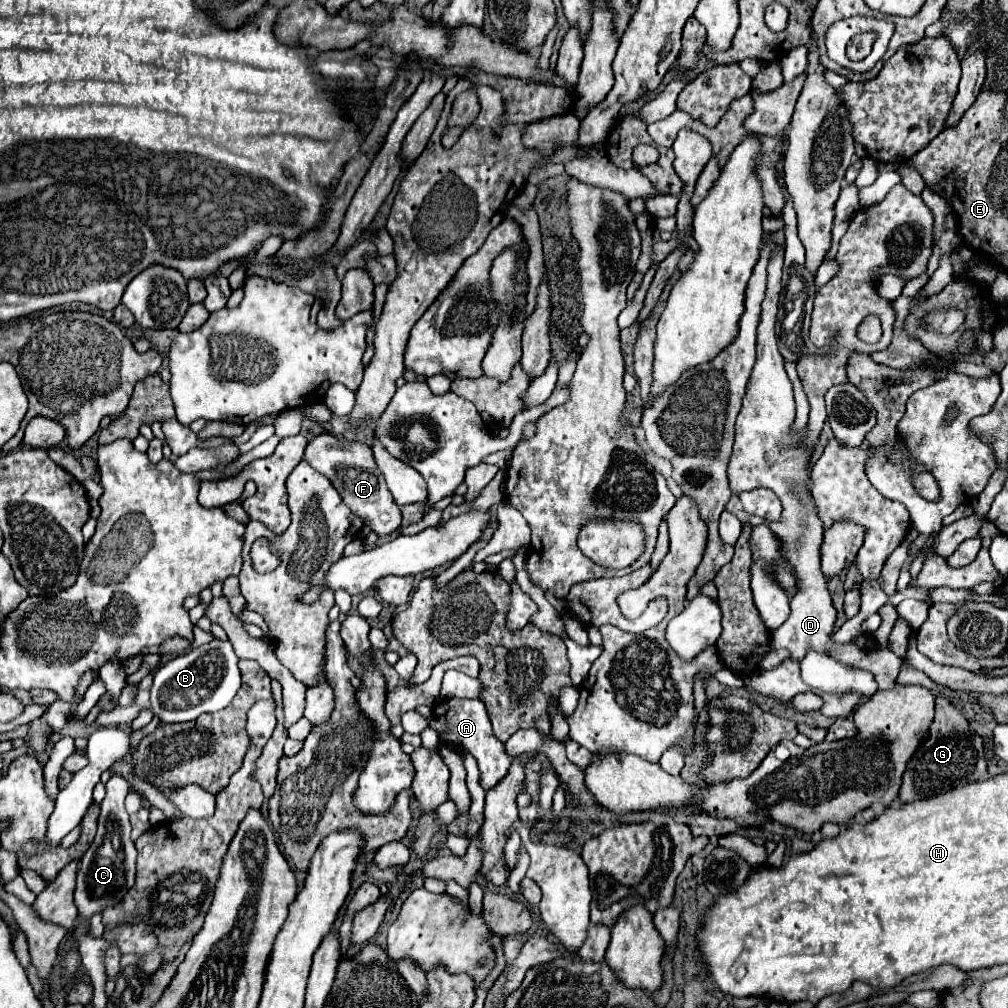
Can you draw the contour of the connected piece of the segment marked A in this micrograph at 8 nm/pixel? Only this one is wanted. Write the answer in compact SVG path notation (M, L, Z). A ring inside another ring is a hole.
M478 699L454 701L454 711L448 711L446 709L446 703L442 701L442 705L434 707L434 713L428 719L428 723L430 723L432 729L436 729L436 733L440 735L440 739L444 743L452 745L454 749L460 749L460 751L470 753L478 761L480 785L486 791L490 791L492 787L496 787L506 777L512 759L504 753L504 743L494 737L492 725L490 725L490 719L488 719L488 713L484 709L484 703L480 703Z

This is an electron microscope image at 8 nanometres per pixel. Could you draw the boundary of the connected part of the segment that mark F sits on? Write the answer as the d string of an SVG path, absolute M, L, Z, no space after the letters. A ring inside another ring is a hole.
M322 433L308 443L304 459L318 473L330 479L330 483L340 493L344 505L348 505L352 513L356 513L364 521L364 525L368 525L374 533L390 535L400 527L402 523L400 507L392 501L392 493L388 493L388 487L384 485L384 475L376 467L372 449L368 445L358 443L358 441L342 443L332 433Z

